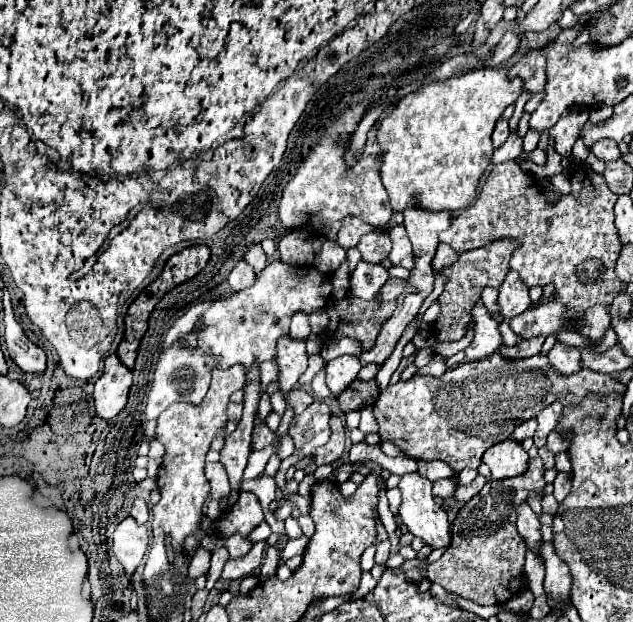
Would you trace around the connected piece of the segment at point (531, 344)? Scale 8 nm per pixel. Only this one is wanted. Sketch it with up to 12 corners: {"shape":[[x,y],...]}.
{"shape":[[545,337],[525,339],[513,347],[501,347],[503,357],[527,359],[539,353]]}

